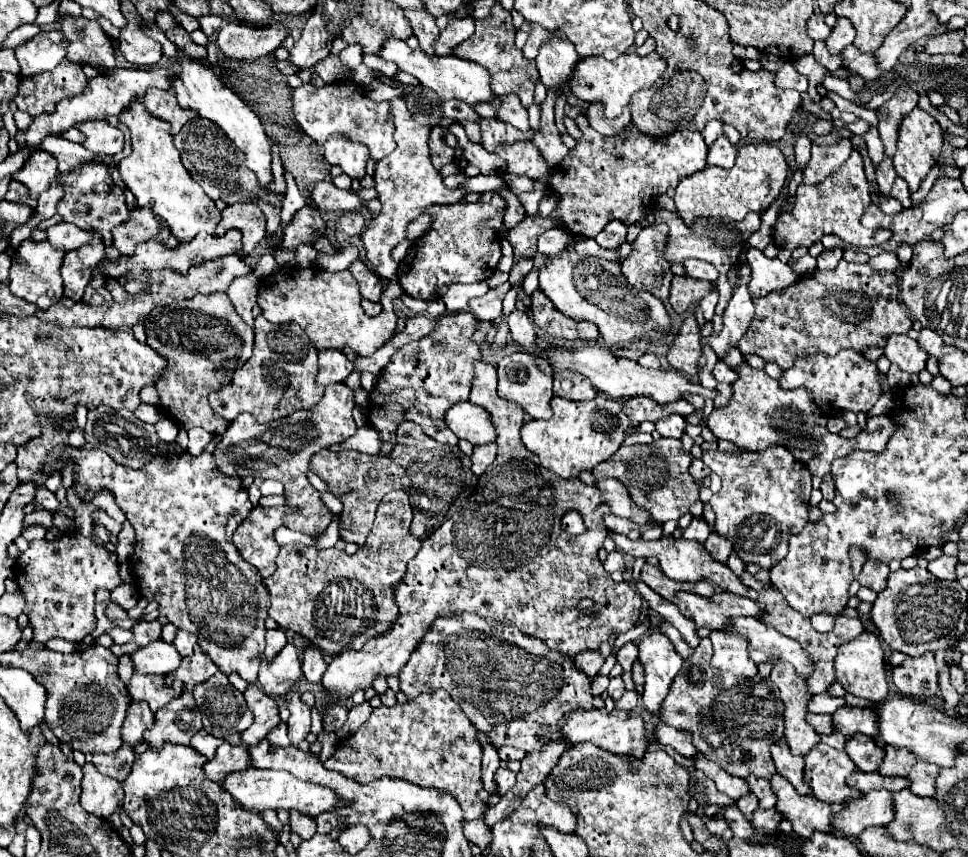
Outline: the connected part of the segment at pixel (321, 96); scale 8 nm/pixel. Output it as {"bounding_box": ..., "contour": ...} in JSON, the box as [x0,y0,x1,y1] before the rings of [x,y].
{"bounding_box":[293,83,395,161],"contour":[[[305,83],[293,91],[293,115],[299,127],[315,141],[325,141],[333,133],[341,133],[351,141],[363,143],[369,149],[369,157],[373,161],[381,161],[395,149],[393,133],[394,122],[389,115],[389,101],[375,103],[371,101],[363,91],[355,89],[353,85],[341,83],[341,85],[325,85],[325,87],[313,87],[311,83]]]}

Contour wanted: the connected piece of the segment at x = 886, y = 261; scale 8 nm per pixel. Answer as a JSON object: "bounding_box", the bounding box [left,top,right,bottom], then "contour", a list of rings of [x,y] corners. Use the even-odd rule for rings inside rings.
{"bounding_box":[869,253,899,271],"contour":[[[881,253],[881,255],[873,257],[869,261],[869,265],[875,271],[897,271],[899,269],[899,259],[897,259],[895,253]]]}

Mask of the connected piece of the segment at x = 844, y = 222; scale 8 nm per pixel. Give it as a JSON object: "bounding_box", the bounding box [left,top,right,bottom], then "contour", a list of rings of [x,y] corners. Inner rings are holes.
{"bounding_box":[773,151,889,249],"contour":[[[851,151],[849,159],[831,173],[823,183],[819,185],[799,185],[797,199],[793,205],[793,211],[779,215],[773,231],[773,241],[781,249],[797,249],[797,247],[811,247],[811,243],[819,241],[823,235],[833,233],[841,237],[845,243],[853,247],[871,247],[881,245],[889,241],[889,231],[871,231],[859,225],[859,217],[863,215],[863,209],[867,209],[867,203],[871,203],[869,195],[869,181],[863,171],[863,157],[859,151]]]}

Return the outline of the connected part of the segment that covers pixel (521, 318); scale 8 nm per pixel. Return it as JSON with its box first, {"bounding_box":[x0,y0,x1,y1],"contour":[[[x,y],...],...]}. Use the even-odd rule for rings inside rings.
{"bounding_box":[507,309,535,347],"contour":[[[515,309],[509,317],[507,317],[507,323],[509,323],[509,331],[511,331],[511,337],[515,343],[519,343],[521,347],[533,347],[535,345],[535,329],[533,329],[533,323],[531,319],[527,317],[525,311],[519,311]]]}

